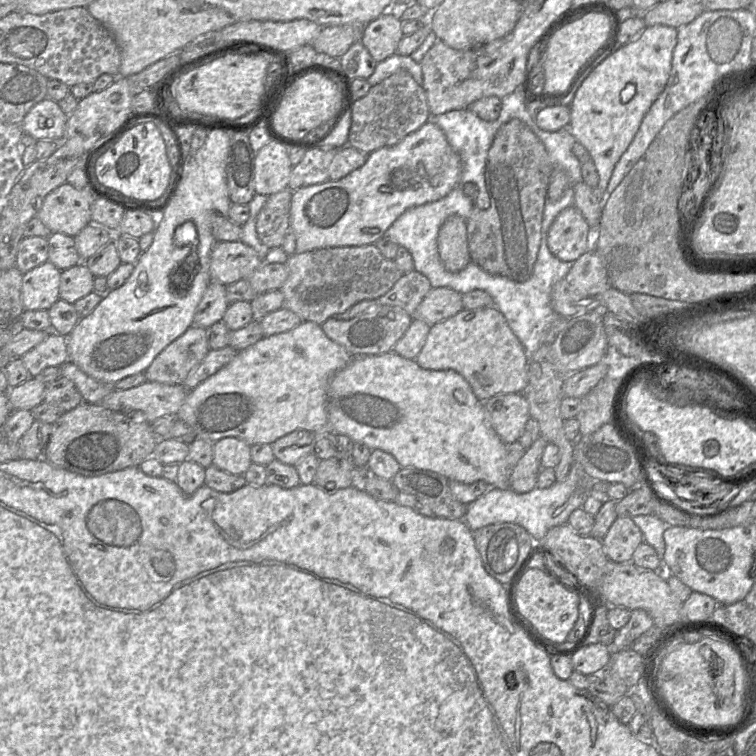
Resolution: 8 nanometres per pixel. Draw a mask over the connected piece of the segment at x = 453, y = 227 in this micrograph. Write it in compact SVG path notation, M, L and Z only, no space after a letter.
M458 216L446 219L439 230L437 246L445 269L452 273L461 271L471 261L465 220Z

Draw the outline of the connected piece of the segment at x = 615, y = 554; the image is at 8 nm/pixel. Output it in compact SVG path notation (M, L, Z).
M618 516L601 539L605 553L614 563L630 562L644 536L632 517Z

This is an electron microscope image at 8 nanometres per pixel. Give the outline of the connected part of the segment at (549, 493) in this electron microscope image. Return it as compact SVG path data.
M574 462L563 481L556 481L548 488L533 488L525 493L513 491L510 487L490 487L487 492L467 504L464 521L472 532L489 524L515 523L522 526L534 540L542 540L554 526L567 524L570 514L582 507L586 493L582 488L585 471Z

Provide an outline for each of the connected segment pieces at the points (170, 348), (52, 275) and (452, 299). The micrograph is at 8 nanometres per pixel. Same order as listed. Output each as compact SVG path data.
M191 326L156 356L144 372L146 379L171 385L183 384L209 351L207 328Z
M49 261L23 273L21 300L25 310L48 310L59 297L61 270Z
M433 288L417 307L413 319L420 319L429 325L446 320L463 309L462 294L451 288Z

